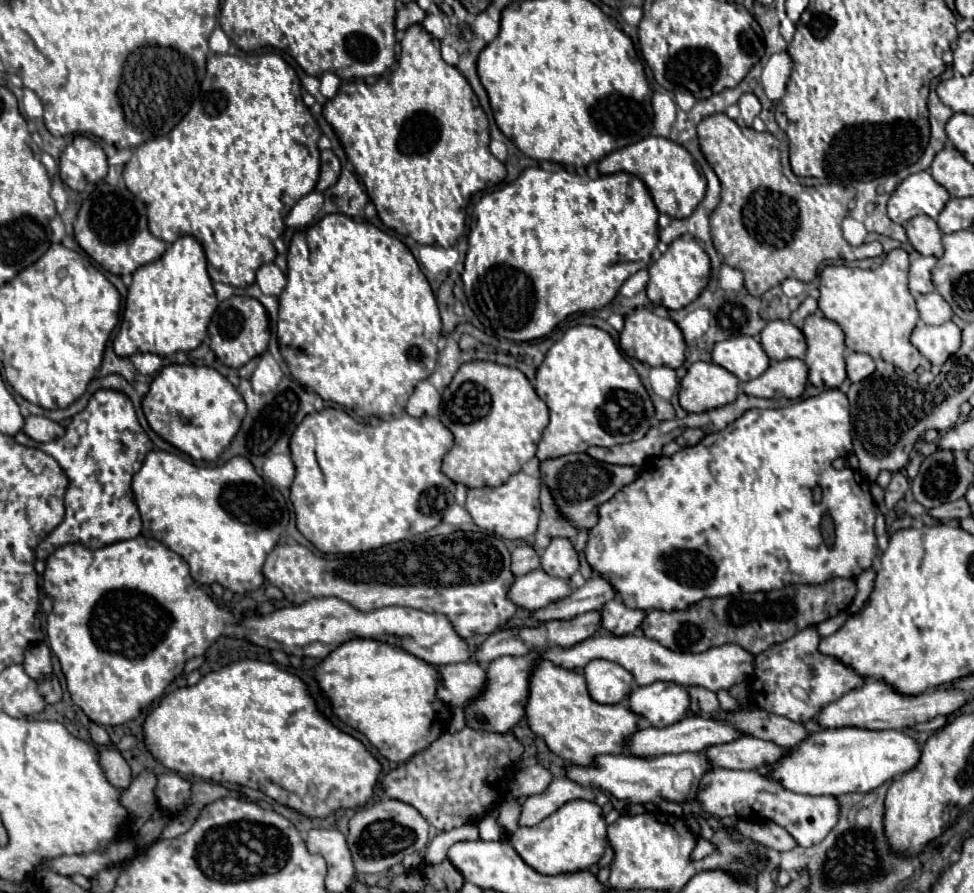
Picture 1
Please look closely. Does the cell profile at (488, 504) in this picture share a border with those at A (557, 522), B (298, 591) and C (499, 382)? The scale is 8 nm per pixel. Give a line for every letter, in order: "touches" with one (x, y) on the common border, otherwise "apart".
A: touches (539, 512)
B: touches (493, 533)
C: touches (498, 484)

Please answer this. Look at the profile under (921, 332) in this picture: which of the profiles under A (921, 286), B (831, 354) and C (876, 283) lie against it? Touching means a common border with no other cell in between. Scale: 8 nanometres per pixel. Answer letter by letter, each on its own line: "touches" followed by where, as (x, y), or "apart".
A: apart
B: apart
C: touches (913, 344)

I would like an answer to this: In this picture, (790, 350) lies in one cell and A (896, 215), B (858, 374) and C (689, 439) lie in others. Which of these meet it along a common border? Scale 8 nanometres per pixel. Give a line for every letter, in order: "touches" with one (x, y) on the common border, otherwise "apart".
A: apart
B: apart
C: apart

